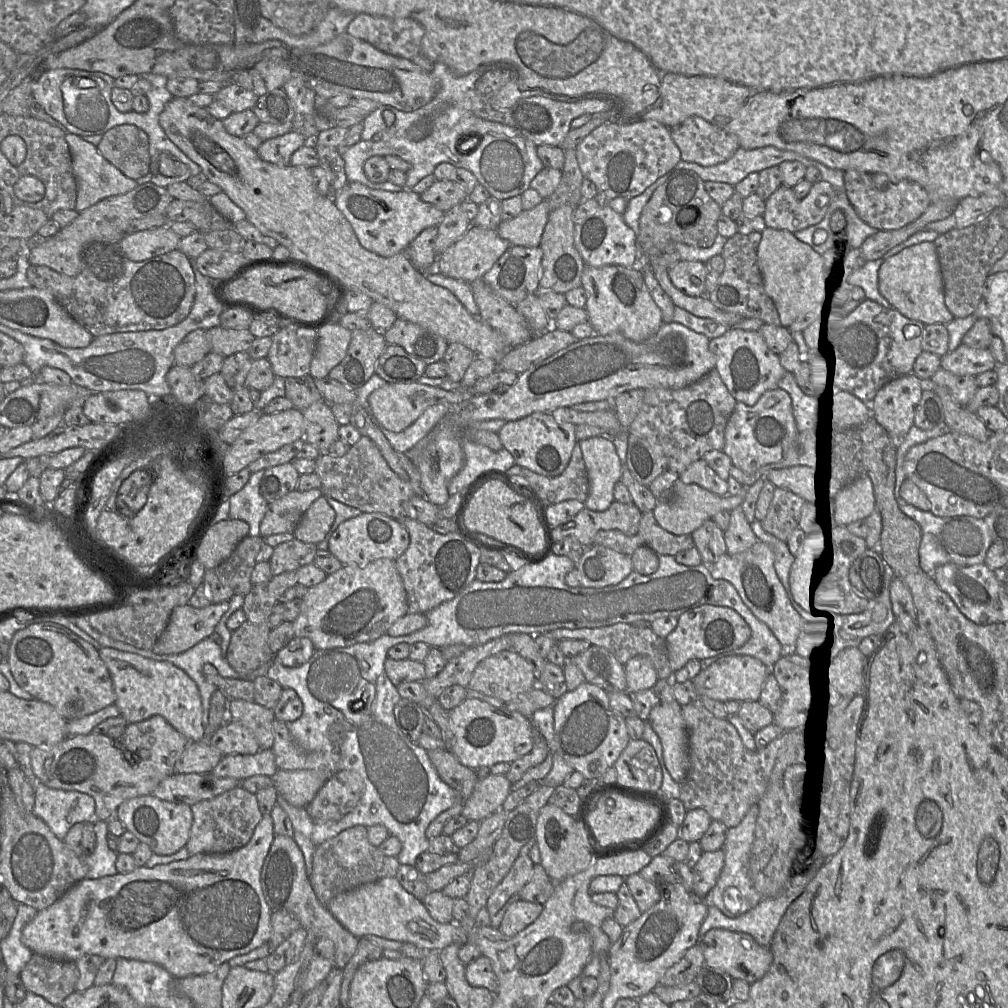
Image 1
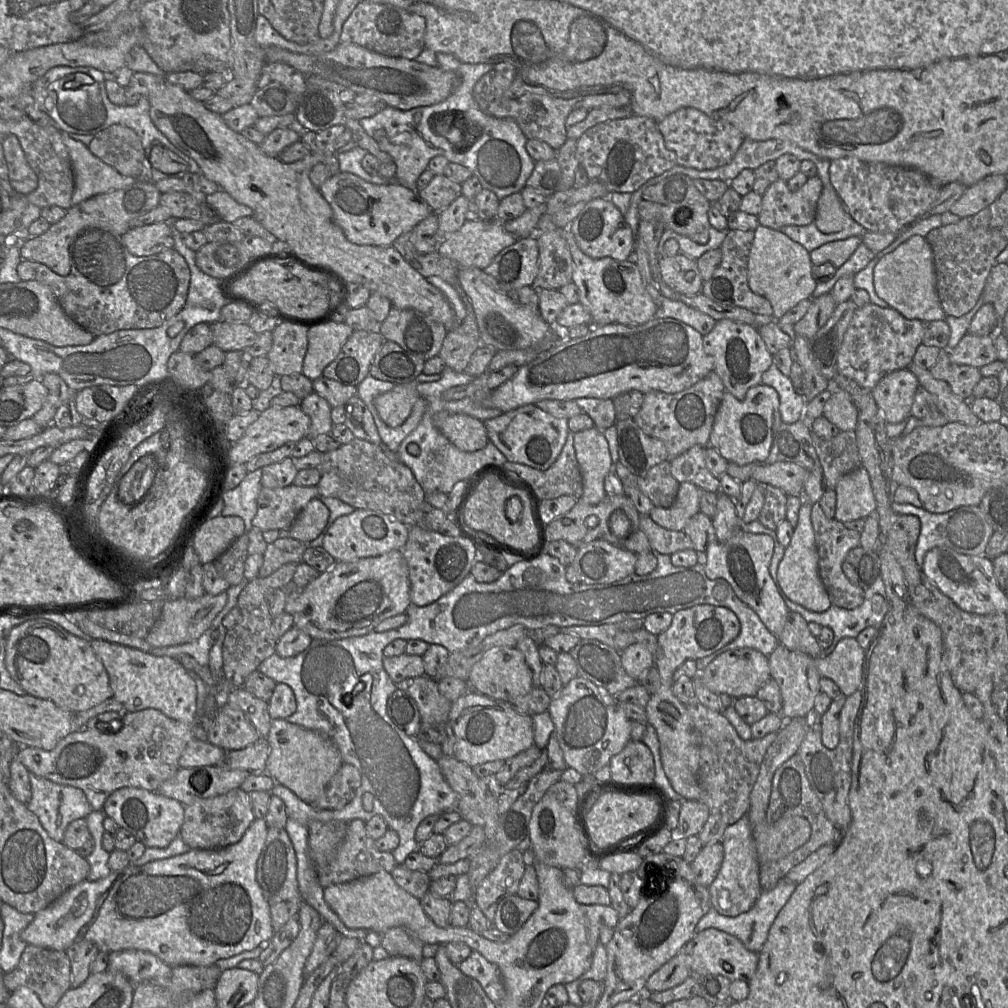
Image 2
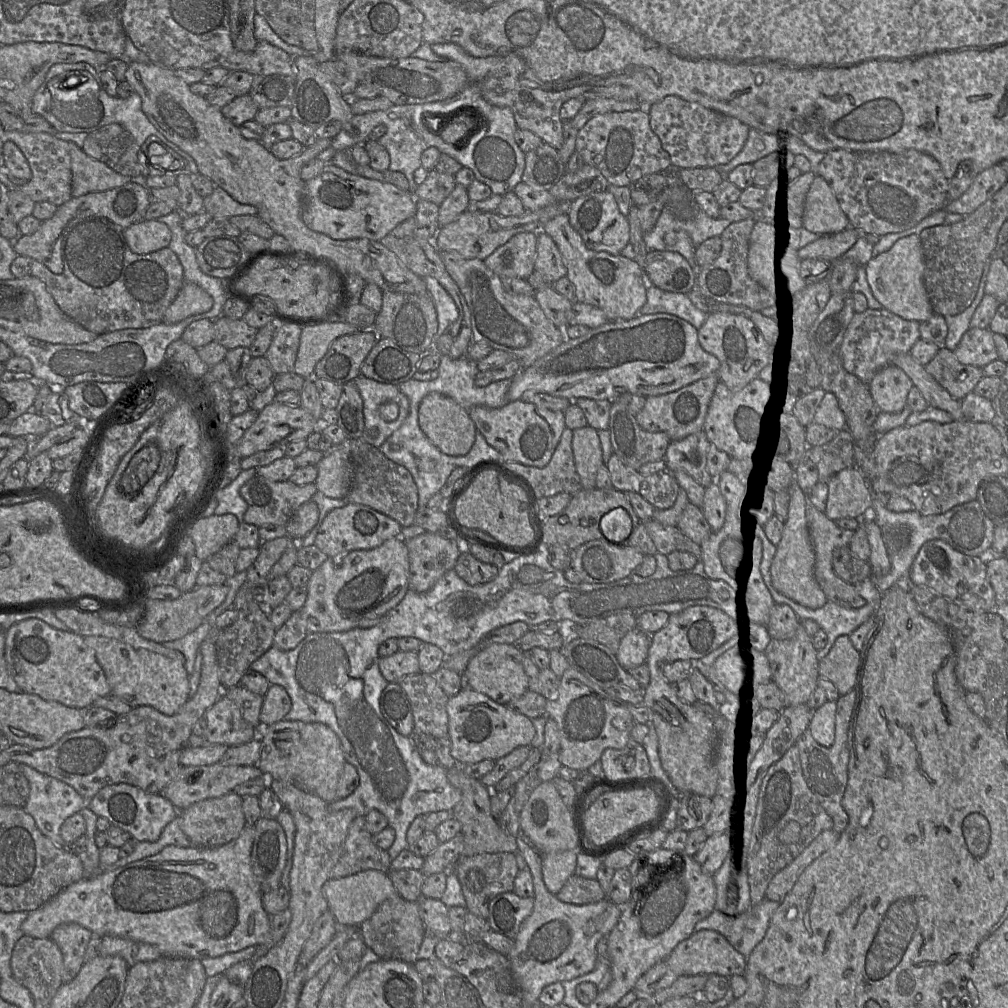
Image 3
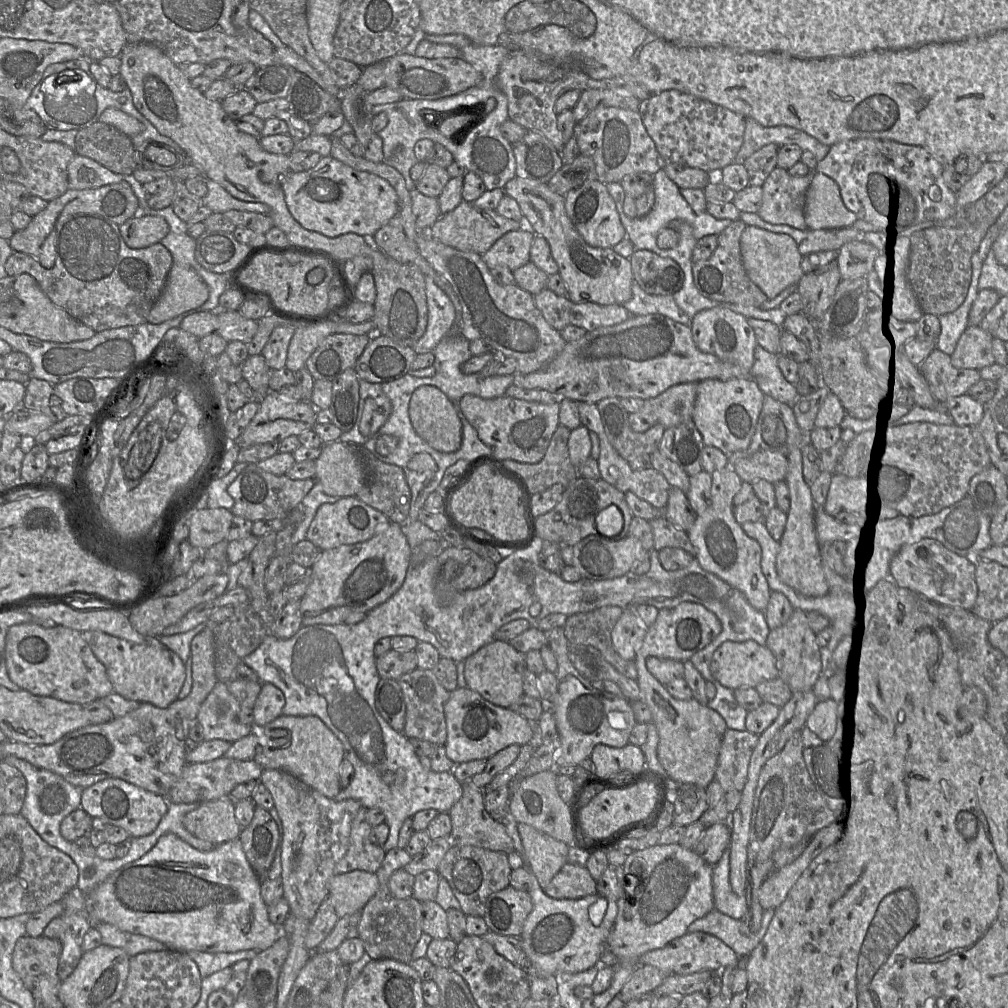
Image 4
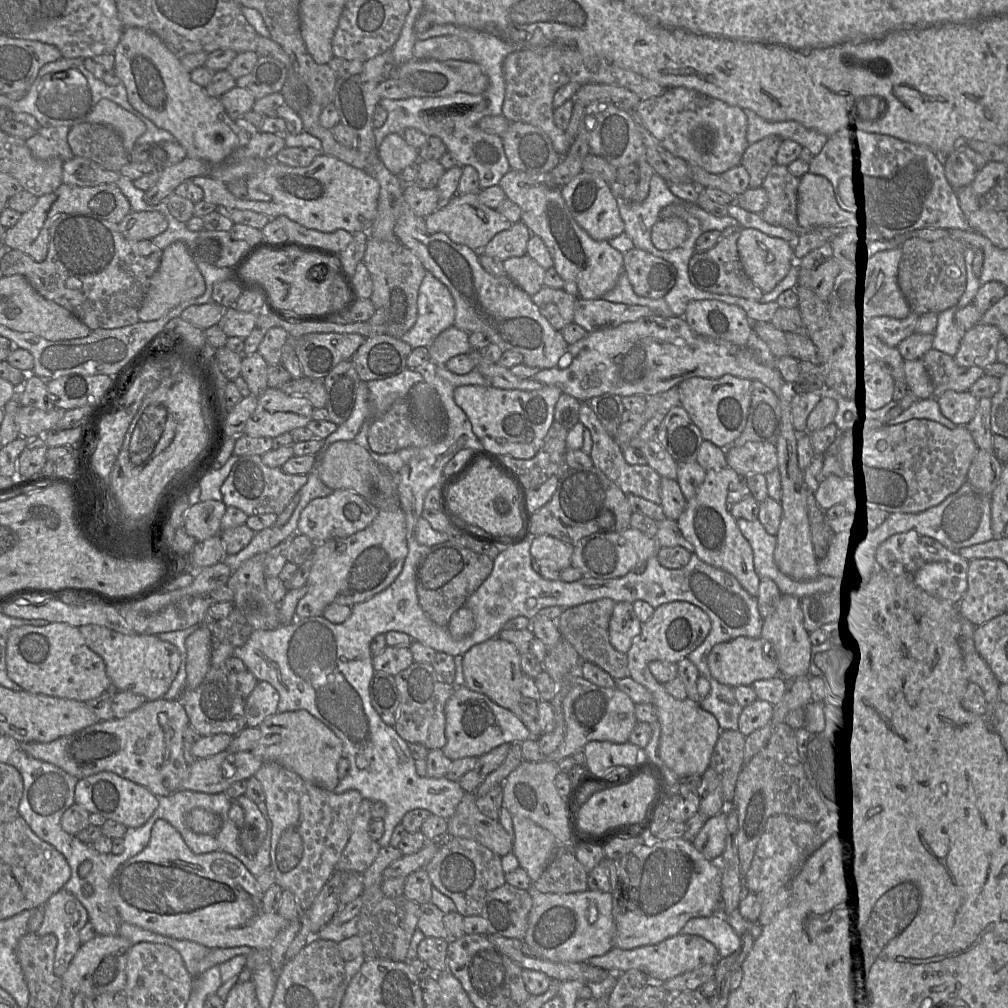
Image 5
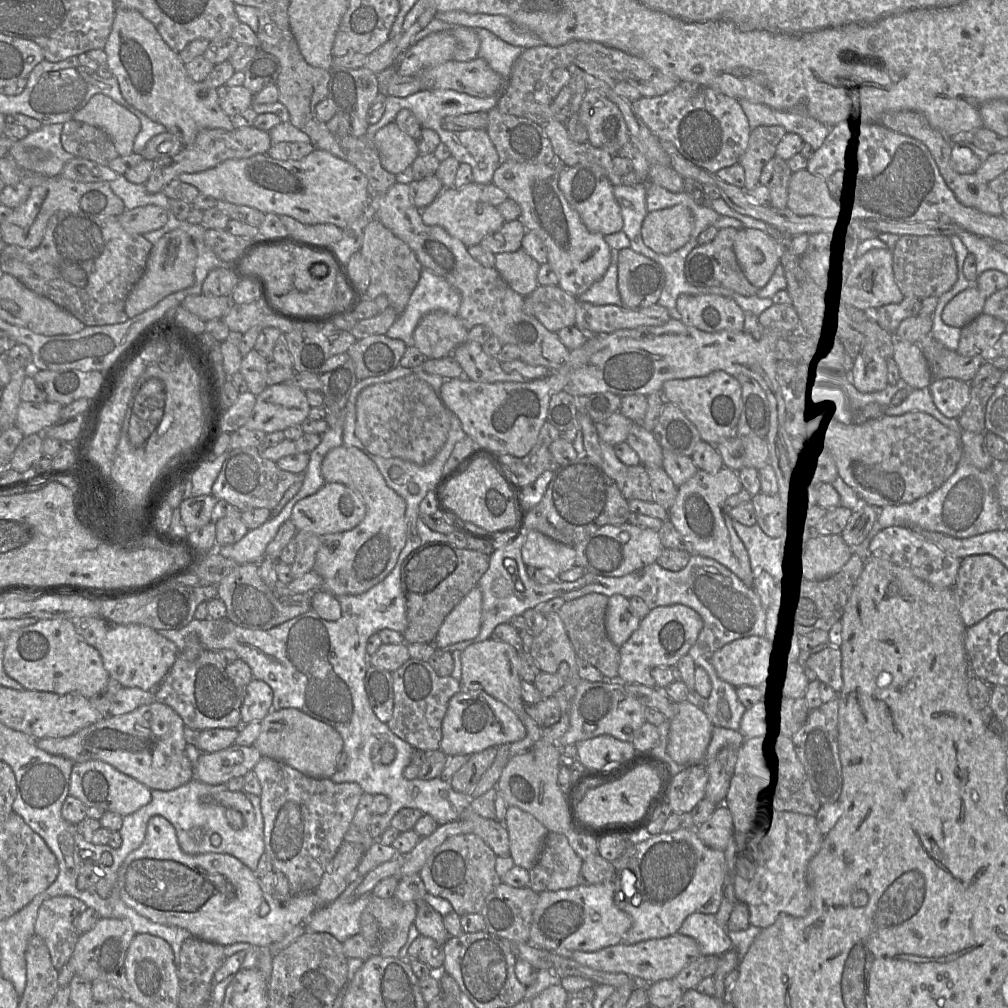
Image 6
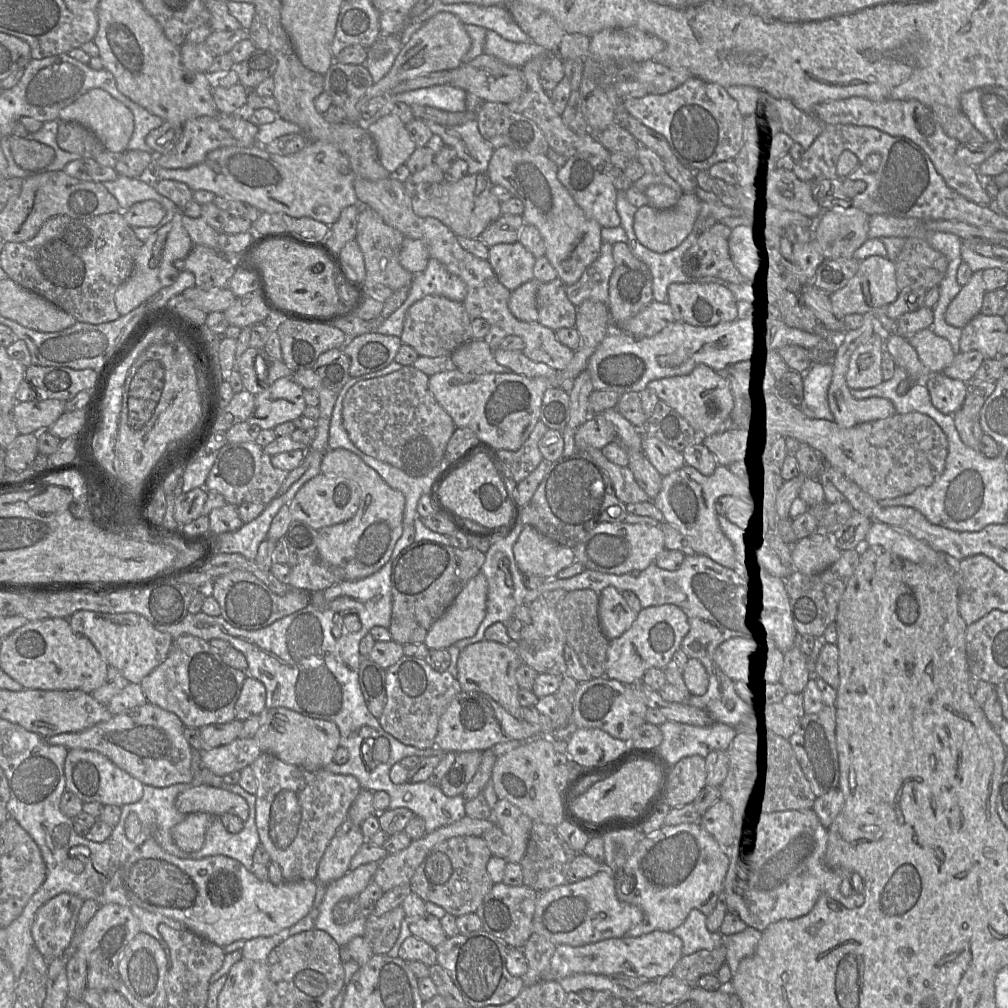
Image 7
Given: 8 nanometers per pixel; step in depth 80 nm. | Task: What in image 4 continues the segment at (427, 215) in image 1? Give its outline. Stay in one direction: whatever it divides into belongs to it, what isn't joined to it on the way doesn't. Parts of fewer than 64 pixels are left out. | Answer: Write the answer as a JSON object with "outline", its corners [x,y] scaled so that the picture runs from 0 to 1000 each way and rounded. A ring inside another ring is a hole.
{"outline":[[[329,155],[318,156],[315,163],[308,169],[301,171],[288,170],[282,177],[280,188],[285,205],[295,220],[297,220],[305,228],[316,230],[329,236],[343,231],[352,231],[360,235],[369,235],[378,225],[383,223],[395,209],[395,194],[392,188],[385,180],[366,171],[352,169]]]}

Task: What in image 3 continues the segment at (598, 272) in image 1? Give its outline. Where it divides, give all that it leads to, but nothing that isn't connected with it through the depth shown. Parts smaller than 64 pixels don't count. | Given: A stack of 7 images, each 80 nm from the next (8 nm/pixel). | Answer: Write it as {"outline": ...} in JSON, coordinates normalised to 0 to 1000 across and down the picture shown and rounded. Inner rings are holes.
{"outline":[[[563,213],[552,214],[540,223],[538,230],[550,238],[557,251],[563,267],[562,275],[570,286],[570,300],[596,307],[604,318],[624,317],[635,313],[634,309],[642,298],[641,287],[644,282],[630,258],[582,246],[573,230],[565,223]]]}

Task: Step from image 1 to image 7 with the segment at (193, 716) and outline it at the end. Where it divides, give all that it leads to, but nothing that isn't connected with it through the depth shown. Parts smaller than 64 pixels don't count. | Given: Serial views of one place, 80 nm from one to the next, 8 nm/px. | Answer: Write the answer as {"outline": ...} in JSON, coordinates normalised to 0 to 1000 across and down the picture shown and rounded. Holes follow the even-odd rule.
{"outline":[[[77,605],[67,616],[74,627],[91,637],[109,662],[115,663],[129,678],[134,679],[140,679],[145,671],[165,655],[173,635],[135,608],[109,609]]]}

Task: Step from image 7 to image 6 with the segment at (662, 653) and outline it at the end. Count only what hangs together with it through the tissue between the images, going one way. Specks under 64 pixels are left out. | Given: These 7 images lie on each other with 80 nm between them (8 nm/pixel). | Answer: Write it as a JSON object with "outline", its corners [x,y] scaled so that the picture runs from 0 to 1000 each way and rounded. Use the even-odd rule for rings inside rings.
{"outline":[[[675,600],[655,601],[644,606],[635,615],[633,623],[614,643],[613,674],[618,678],[634,678],[652,683],[645,667],[650,662],[670,662],[676,652],[683,649],[697,622],[694,610],[688,604]]]}

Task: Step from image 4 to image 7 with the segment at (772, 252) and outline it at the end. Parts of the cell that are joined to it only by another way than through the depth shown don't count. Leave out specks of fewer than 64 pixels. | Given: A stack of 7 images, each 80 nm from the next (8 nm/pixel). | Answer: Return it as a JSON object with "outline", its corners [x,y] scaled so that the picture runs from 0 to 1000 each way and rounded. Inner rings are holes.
{"outline":[[[742,224],[725,228],[722,245],[728,263],[740,278],[749,276],[763,261],[760,243]]]}

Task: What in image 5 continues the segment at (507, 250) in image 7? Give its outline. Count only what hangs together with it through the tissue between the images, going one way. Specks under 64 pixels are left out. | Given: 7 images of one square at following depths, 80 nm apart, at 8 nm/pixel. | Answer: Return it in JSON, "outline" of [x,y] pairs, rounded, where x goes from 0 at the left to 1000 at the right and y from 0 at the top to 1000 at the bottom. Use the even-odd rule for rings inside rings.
{"outline":[[[524,253],[508,255],[499,259],[502,274],[525,294],[540,285],[542,268]]]}

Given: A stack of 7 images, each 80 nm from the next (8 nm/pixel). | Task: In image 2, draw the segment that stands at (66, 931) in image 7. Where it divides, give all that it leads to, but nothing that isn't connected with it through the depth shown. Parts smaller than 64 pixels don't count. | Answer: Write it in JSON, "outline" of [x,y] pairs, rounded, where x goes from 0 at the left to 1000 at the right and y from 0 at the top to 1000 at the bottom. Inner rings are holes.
{"outline":[[[79,933],[71,937],[65,945],[70,955],[70,979],[78,979],[90,966],[90,956],[98,940],[90,934]]]}

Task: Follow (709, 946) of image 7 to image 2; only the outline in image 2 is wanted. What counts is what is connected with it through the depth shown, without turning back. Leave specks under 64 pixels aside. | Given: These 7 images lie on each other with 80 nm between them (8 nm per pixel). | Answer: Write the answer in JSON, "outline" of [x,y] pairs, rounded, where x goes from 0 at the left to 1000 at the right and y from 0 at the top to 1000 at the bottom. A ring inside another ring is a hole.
{"outline":[[[780,871],[774,873],[765,883],[756,884],[745,902],[728,910],[715,908],[705,900],[702,906],[691,916],[689,927],[702,921],[708,921],[729,929],[737,936],[741,942],[752,945],[761,932],[763,922],[769,911],[781,896],[791,878]]]}

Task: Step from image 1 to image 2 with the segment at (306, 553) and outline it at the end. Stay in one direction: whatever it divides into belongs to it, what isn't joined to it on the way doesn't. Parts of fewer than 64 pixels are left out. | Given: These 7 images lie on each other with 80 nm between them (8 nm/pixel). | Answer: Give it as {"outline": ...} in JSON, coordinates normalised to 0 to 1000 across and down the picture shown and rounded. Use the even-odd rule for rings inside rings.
{"outline":[[[279,534],[267,539],[261,550],[261,560],[257,564],[256,573],[269,570],[282,560],[297,560],[305,544],[305,539],[291,534]]]}

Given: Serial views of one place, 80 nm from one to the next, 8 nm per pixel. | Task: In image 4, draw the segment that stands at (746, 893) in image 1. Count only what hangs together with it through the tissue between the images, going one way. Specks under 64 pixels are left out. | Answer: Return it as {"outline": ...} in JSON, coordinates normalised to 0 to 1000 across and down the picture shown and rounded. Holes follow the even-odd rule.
{"outline":[[[722,839],[706,863],[708,901],[728,912],[738,912],[742,904],[739,886],[730,887],[726,883],[723,868],[724,841]]]}

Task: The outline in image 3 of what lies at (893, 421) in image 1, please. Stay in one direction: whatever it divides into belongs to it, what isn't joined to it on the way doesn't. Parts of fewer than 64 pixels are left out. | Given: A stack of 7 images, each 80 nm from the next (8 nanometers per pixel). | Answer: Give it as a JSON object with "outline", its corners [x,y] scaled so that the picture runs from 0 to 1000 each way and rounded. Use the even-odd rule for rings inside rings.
{"outline":[[[884,361],[868,371],[862,388],[872,409],[891,410],[900,402],[900,393],[906,383],[894,365]]]}

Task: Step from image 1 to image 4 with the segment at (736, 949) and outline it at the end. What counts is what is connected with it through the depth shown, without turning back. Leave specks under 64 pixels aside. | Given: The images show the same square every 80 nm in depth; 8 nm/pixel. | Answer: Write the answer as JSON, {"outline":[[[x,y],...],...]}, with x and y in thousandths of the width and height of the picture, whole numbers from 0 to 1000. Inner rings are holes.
{"outline":[[[695,924],[682,925],[664,935],[658,940],[646,942],[635,949],[635,957],[647,957],[660,968],[683,967],[693,963],[713,965],[717,961],[729,961],[736,953],[722,938],[713,931]]]}

